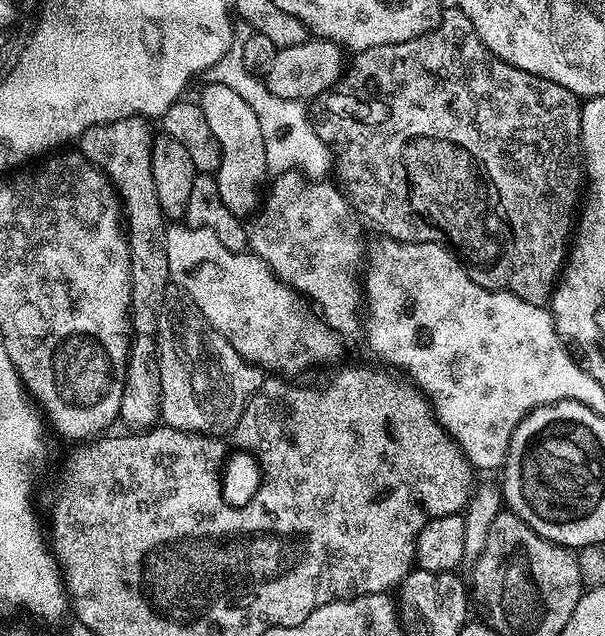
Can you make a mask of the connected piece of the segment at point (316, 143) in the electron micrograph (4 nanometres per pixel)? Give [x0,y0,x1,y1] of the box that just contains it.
[214,44,334,182]

